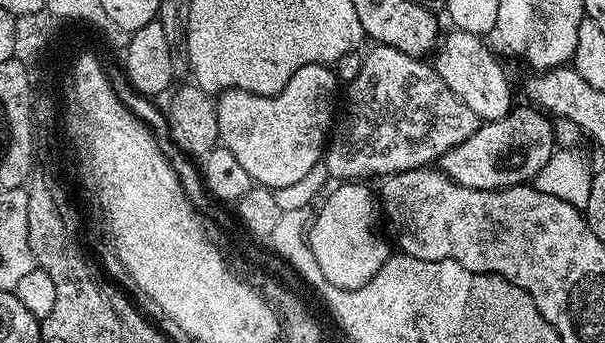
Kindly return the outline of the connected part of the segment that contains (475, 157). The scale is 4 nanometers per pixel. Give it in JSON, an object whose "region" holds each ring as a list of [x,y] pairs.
{"region":[[[512,107],[500,120],[480,123],[479,128],[465,142],[453,146],[439,157],[437,167],[450,180],[473,190],[499,191],[534,181],[536,174],[557,151],[555,126],[538,107]]]}

